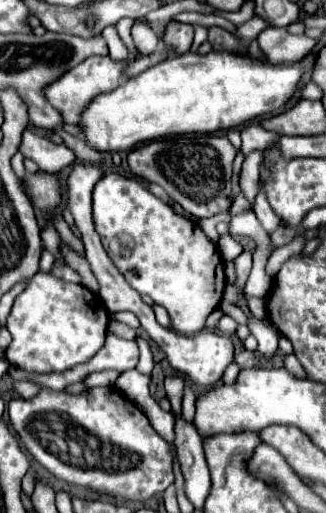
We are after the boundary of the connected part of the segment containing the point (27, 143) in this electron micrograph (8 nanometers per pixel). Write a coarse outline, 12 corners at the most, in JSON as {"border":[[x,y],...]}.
{"border":[[31,130],[19,152],[45,172],[75,162],[63,142],[55,144]]}

